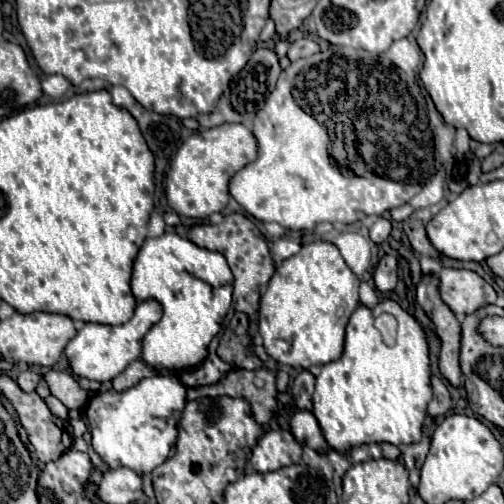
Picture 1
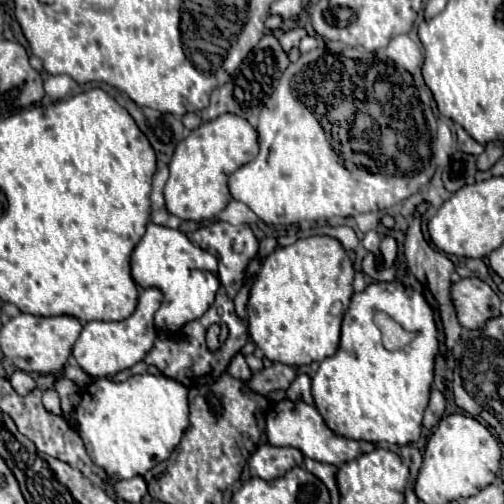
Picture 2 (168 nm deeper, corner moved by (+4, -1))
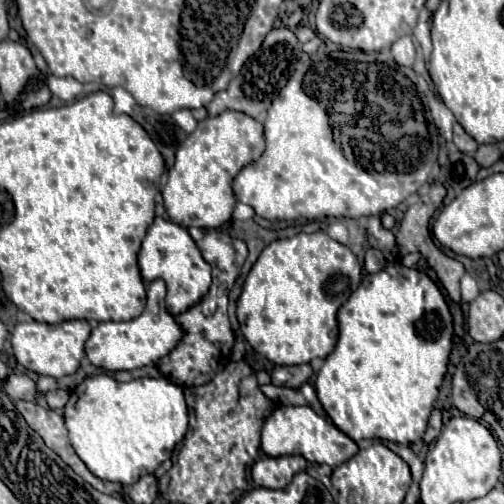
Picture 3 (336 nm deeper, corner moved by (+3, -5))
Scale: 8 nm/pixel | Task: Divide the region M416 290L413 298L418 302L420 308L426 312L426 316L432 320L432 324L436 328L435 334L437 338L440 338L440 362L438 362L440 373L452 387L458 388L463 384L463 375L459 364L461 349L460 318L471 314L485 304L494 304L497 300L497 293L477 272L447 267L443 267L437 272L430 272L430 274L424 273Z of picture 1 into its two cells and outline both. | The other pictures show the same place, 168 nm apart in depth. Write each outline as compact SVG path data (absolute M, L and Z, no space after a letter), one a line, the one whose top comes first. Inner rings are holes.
M445 268L430 272L437 279L438 293L457 318L471 314L485 304L496 302L496 291L477 272Z
M423 274L413 298L426 316L432 320L435 334L440 338L438 367L440 373L454 388L463 384L463 375L459 364L461 349L461 321L454 312L444 304L438 293L437 279L430 274Z

